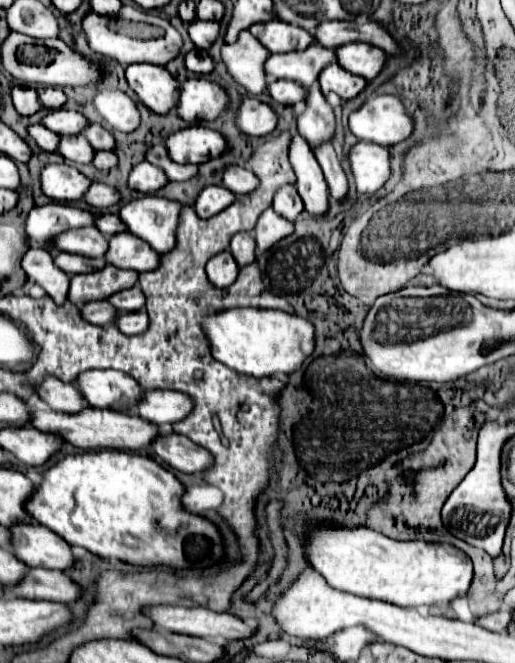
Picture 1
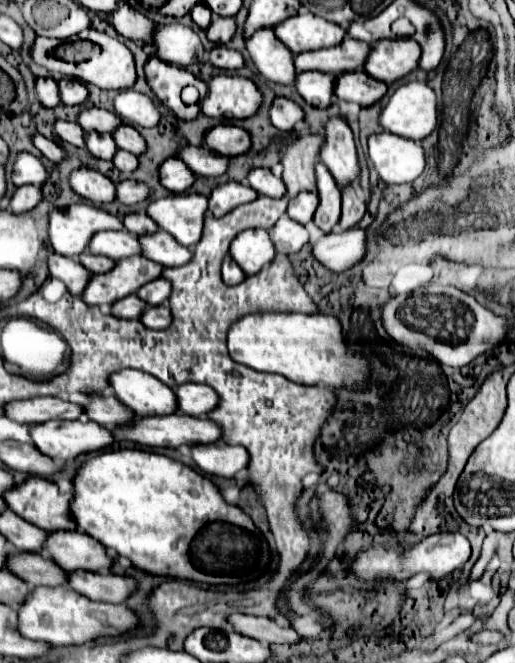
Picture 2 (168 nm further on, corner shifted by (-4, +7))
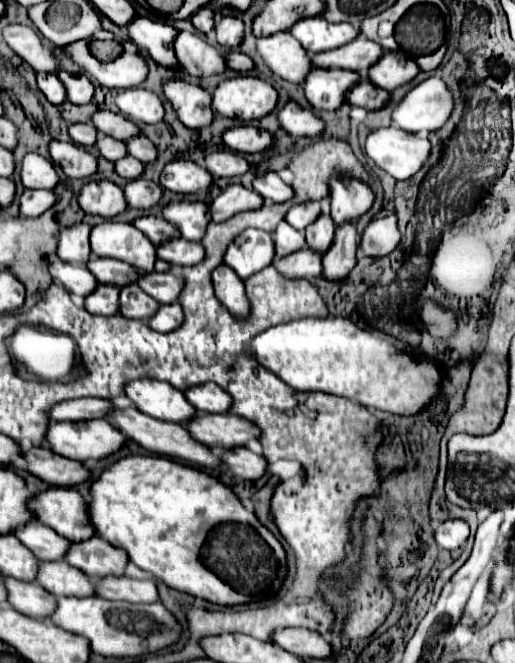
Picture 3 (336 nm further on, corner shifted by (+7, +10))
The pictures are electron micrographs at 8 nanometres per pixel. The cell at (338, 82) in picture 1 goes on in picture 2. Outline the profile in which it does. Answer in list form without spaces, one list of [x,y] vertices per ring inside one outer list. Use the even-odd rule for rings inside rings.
[[[361,68],[343,72],[335,78],[335,96],[347,102],[357,102],[361,106],[371,106],[385,92],[387,92],[387,84],[371,78]]]

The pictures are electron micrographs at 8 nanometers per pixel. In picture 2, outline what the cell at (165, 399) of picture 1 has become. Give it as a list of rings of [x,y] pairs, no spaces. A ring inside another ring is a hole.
[[[183,384],[175,390],[177,410],[187,416],[201,416],[217,406],[217,394],[205,384]]]

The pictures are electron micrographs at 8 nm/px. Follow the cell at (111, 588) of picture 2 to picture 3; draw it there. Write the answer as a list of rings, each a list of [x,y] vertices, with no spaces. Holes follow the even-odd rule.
[[[104,577],[94,581],[96,595],[104,599],[120,599],[128,603],[156,603],[158,587],[154,579],[132,577]]]

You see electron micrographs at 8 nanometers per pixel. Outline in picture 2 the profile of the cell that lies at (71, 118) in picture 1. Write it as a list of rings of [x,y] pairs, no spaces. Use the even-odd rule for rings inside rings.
[[[87,108],[87,110],[79,112],[77,124],[85,132],[89,132],[89,130],[95,130],[95,132],[113,132],[121,124],[121,120],[113,112],[107,112],[103,108]]]

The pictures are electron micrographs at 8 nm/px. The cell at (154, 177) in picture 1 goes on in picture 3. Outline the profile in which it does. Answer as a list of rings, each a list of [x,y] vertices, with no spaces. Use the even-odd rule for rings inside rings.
[[[172,161],[162,171],[160,185],[174,193],[188,195],[196,191],[208,191],[212,185],[212,175],[194,161]]]

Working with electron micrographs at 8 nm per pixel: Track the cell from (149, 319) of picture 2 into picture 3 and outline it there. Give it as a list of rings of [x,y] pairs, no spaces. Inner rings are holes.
[[[180,303],[160,305],[160,309],[156,311],[156,315],[148,319],[148,325],[150,325],[154,331],[160,331],[160,333],[178,329],[182,323],[184,323],[184,313],[182,313]]]

